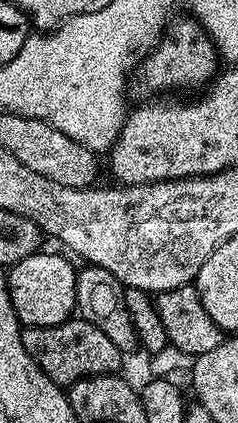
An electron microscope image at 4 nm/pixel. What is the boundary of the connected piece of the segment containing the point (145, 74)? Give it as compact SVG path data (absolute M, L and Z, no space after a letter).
M181 16L161 35L160 42L150 54L144 55L135 74L138 82L149 96L161 96L164 90L197 90L206 85L201 70L205 70L215 59L215 50L202 25L192 16Z

